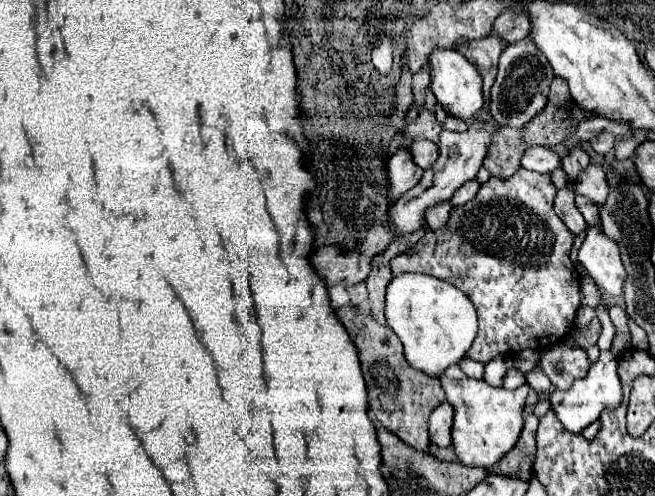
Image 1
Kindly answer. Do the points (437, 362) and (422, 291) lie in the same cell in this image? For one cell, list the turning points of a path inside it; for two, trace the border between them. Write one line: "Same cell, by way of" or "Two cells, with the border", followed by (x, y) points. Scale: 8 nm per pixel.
Same cell, by way of (436, 361)

